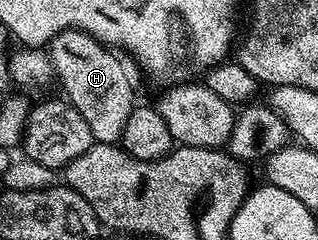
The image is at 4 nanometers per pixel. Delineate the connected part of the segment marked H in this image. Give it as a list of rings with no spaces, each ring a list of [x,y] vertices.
[[[69,28],[50,40],[48,55],[57,81],[62,82],[66,91],[63,92],[65,99],[80,110],[80,118],[88,122],[88,130],[92,130],[95,142],[118,144],[124,134],[124,125],[128,123],[128,114],[132,114],[136,106],[134,84],[125,66],[118,61],[119,53],[101,44],[92,34]]]

